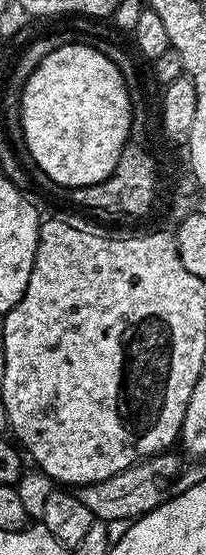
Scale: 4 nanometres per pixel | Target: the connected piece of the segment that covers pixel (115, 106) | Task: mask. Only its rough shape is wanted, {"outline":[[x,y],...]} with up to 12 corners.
{"outline":[[91,43],[21,88],[56,188],[105,181],[132,138],[125,77]]}

